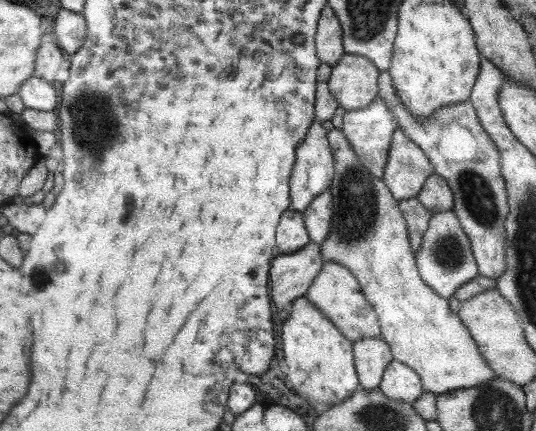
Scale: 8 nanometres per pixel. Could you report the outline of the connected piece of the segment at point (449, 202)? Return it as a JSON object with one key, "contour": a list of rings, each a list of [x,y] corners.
{"contour":[[[439,174],[431,175],[427,179],[423,190],[419,192],[417,199],[431,211],[431,214],[439,212],[452,211],[455,206],[455,195],[452,192],[451,185]]]}

